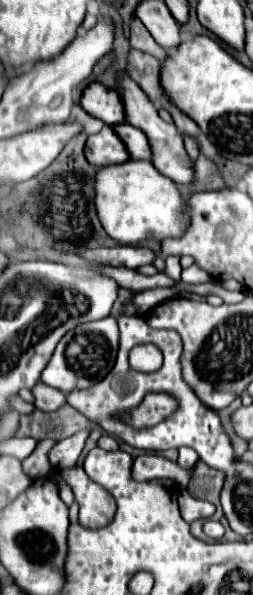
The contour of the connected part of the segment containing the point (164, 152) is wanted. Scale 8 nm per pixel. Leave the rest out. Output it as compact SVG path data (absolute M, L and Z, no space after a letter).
M118 73L118 91L122 95L122 103L124 103L124 119L138 127L150 143L150 151L152 151L152 165L168 179L172 179L176 185L188 185L194 179L194 163L188 159L188 153L184 149L184 141L182 135L178 135L178 129L174 123L166 123L164 119L160 119L156 105L148 99L148 95L144 95L144 91L138 87L136 81L132 81L132 77L128 73Z

